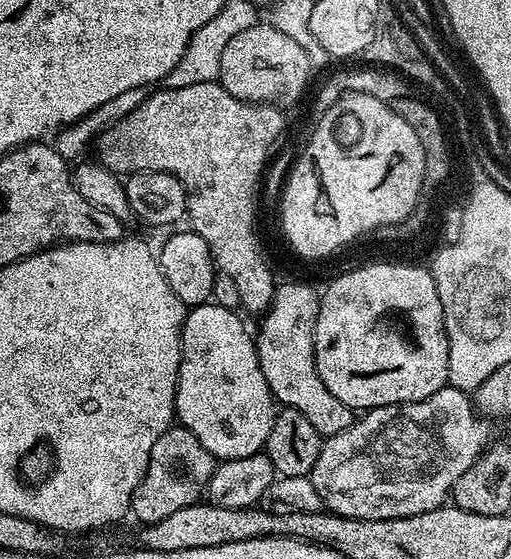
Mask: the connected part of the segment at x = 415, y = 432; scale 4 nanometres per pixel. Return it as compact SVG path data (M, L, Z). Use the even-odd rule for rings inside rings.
M450 385L442 387L437 393L433 393L433 397L425 397L421 401L373 407L364 410L355 422L349 425L349 429L324 438L321 457L317 457L317 465L313 465L309 478L323 498L324 506L333 515L344 515L354 519L396 519L397 517L413 517L421 513L429 513L429 509L437 509L448 502L451 490L455 488L455 483L461 477L461 473L465 473L465 469L469 469L469 465L473 465L473 461L477 461L477 457L492 446L491 423L490 418L484 417L477 410L472 396L468 392Z

